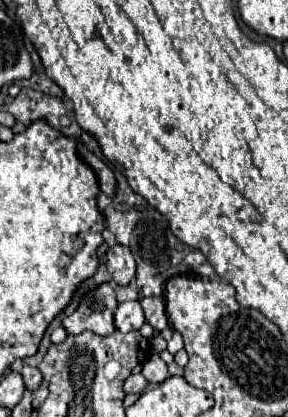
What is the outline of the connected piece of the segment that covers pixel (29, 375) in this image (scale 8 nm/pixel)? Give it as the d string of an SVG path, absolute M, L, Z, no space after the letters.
M24 365L22 367L22 377L24 377L24 383L26 383L26 387L28 389L38 389L40 387L40 383L42 383L42 373L40 373L40 369L38 367L30 367L30 365Z

